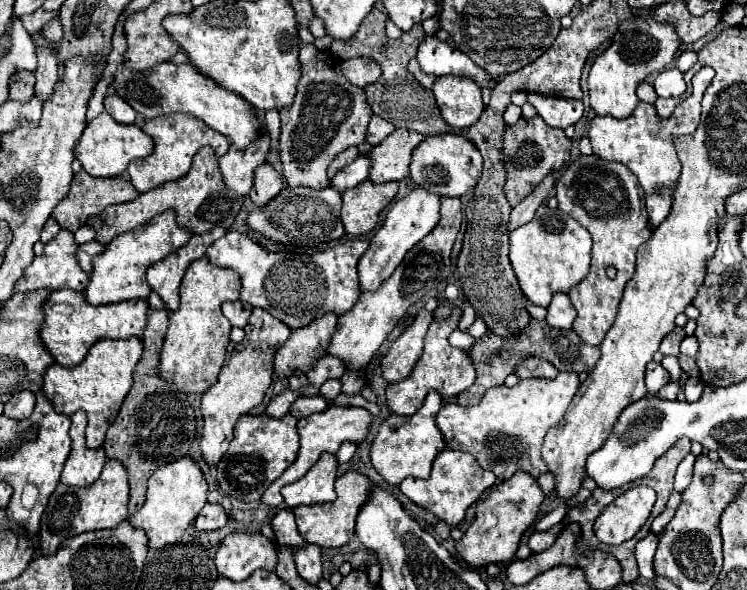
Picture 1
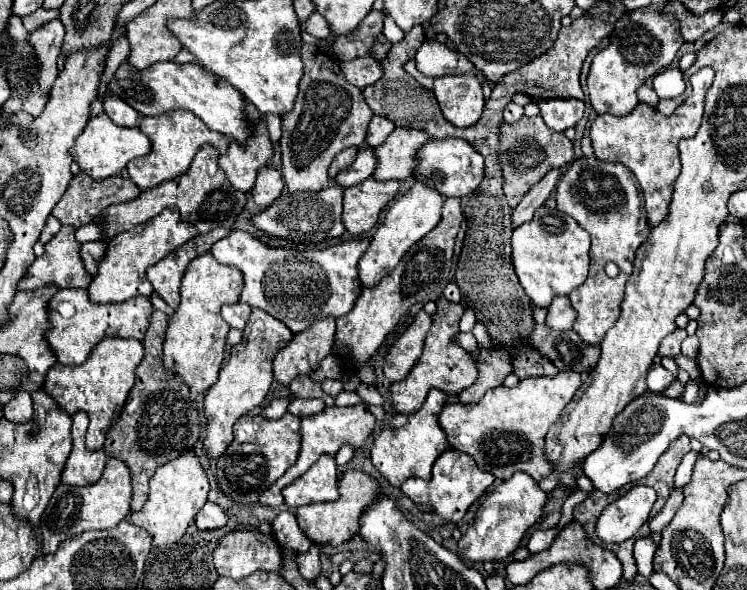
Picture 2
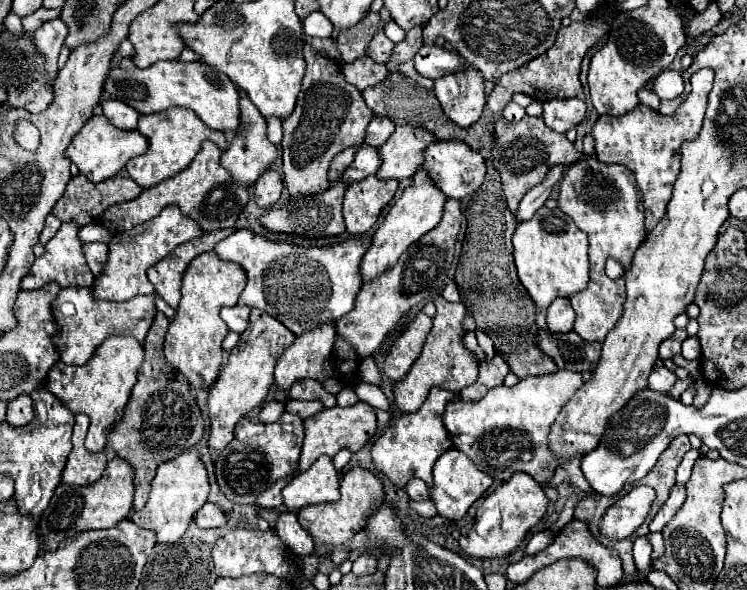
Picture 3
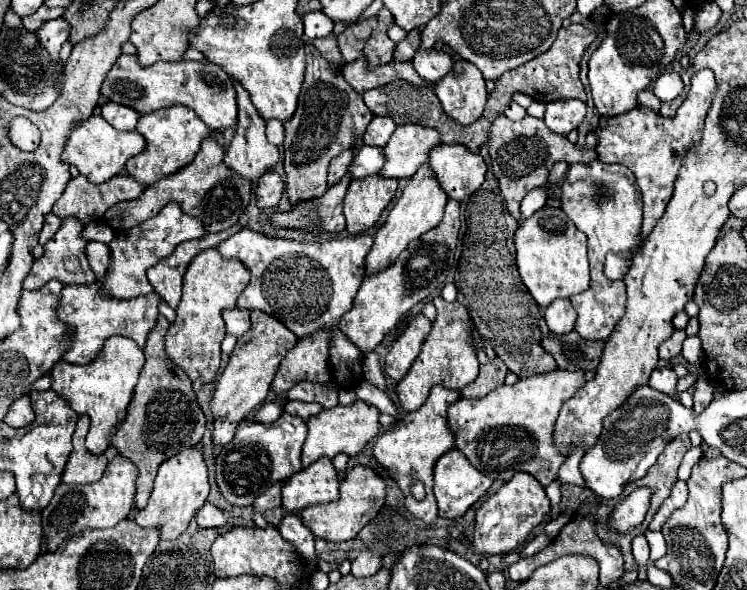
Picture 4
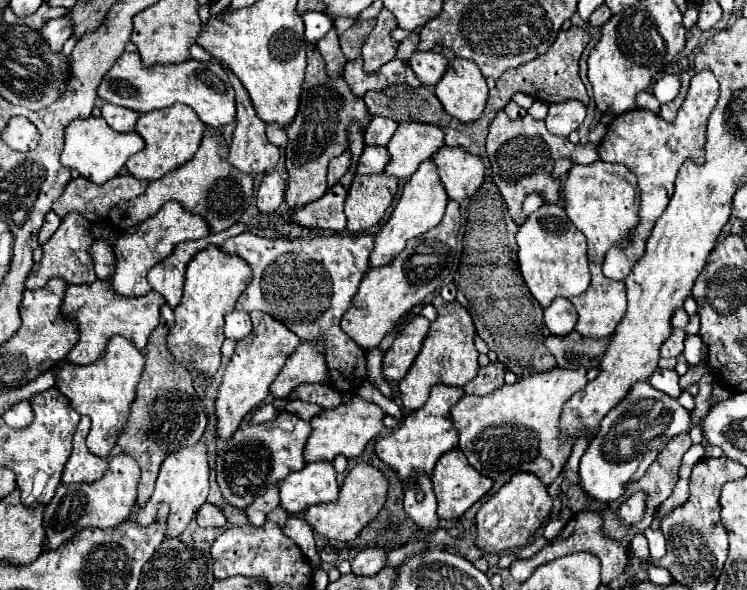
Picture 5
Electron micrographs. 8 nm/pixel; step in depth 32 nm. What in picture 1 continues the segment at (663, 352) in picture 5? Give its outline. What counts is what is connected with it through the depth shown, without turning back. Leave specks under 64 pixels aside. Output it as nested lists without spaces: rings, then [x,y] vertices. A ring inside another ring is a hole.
[[[674,328],[672,332],[668,332],[664,338],[662,338],[662,344],[660,344],[660,352],[662,354],[674,354],[674,356],[678,356],[680,354],[680,342],[682,342],[682,338],[684,338],[686,334],[684,334],[684,328]]]

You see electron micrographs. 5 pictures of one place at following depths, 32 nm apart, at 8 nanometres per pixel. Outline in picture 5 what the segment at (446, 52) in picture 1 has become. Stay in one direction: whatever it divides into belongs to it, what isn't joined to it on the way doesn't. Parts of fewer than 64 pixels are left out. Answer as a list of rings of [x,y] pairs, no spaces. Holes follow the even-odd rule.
[[[432,50],[414,52],[414,56],[408,60],[408,64],[416,72],[416,76],[428,86],[436,84],[444,76],[444,72],[450,68],[450,60],[444,54],[438,54]]]

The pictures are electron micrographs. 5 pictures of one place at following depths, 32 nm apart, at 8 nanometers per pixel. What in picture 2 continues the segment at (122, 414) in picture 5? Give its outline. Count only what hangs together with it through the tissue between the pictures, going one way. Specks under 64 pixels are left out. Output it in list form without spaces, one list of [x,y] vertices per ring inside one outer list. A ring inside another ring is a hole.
[[[104,338],[100,344],[96,344],[88,356],[88,360],[76,368],[64,366],[56,362],[44,380],[44,390],[52,396],[52,400],[58,404],[60,410],[68,414],[76,414],[78,410],[84,410],[90,418],[90,426],[86,432],[86,448],[88,450],[100,450],[108,428],[116,422],[120,416],[120,408],[124,406],[124,400],[134,384],[134,370],[142,360],[142,342],[136,338]]]

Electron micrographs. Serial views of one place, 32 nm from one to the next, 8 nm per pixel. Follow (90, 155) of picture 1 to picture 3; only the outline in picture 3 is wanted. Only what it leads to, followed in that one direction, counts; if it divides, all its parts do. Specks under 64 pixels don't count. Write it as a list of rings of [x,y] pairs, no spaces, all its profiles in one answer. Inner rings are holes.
[[[100,114],[100,116],[92,116],[84,124],[84,128],[72,138],[72,144],[68,146],[66,156],[92,182],[102,182],[102,180],[118,174],[126,166],[126,162],[132,160],[134,156],[146,154],[146,150],[148,150],[148,138],[144,134],[140,134],[138,130],[120,130],[104,114]]]

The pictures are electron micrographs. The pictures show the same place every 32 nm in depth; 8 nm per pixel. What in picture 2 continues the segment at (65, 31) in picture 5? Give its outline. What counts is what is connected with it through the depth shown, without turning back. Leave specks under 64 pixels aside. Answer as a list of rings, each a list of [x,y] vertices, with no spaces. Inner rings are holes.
[[[50,20],[48,24],[44,24],[44,28],[38,28],[36,32],[30,34],[30,42],[34,46],[34,54],[40,66],[38,86],[42,92],[48,92],[48,94],[52,90],[54,80],[58,78],[56,60],[60,54],[62,40],[64,40],[64,26],[60,20]]]

